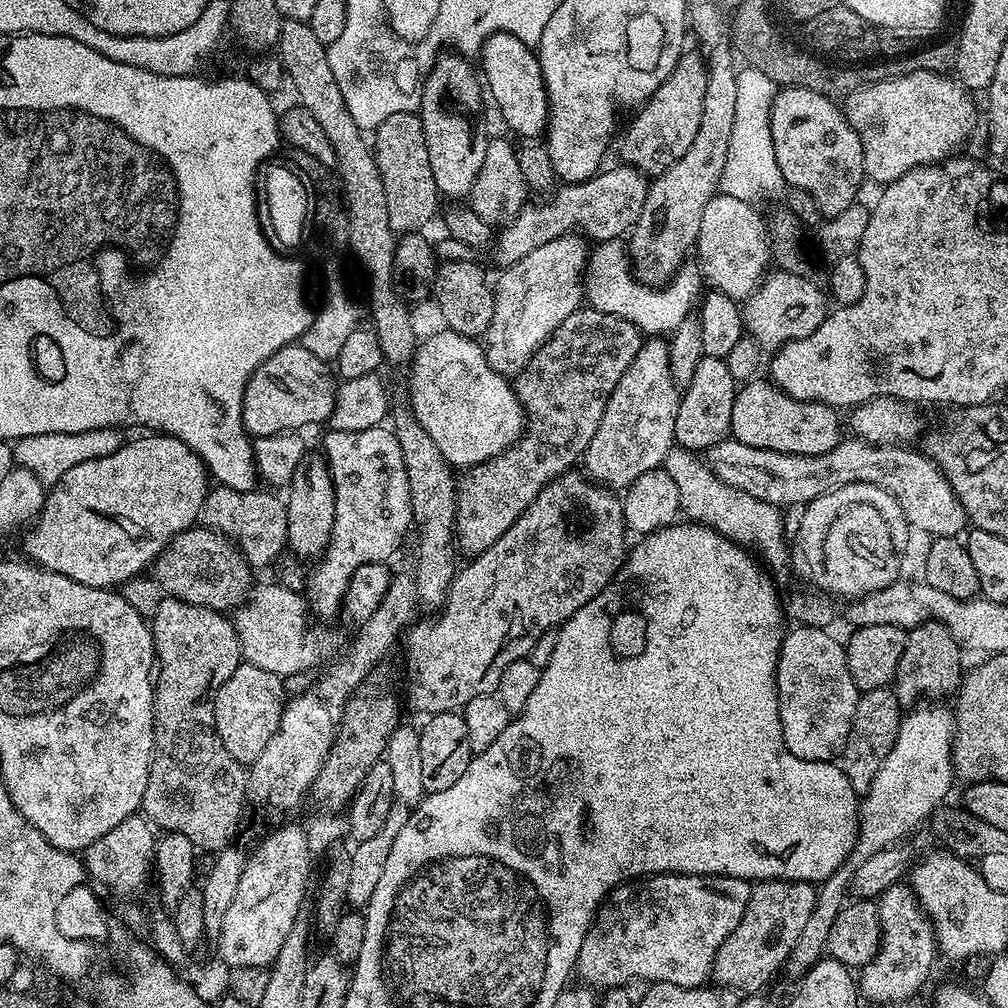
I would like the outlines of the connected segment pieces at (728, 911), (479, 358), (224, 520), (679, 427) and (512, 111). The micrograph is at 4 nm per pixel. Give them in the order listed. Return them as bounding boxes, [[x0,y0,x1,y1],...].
[[575,872,753,990],[406,330,526,470],[202,487,288,570],[674,356,738,450],[480,32,549,137]]

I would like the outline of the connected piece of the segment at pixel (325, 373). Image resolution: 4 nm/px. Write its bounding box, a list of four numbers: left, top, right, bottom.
[242,343,338,438]

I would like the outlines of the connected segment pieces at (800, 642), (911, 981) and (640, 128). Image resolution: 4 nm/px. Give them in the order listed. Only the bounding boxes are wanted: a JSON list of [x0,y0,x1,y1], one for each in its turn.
[[776,626,861,762],[858,882,938,1004],[619,51,708,178]]

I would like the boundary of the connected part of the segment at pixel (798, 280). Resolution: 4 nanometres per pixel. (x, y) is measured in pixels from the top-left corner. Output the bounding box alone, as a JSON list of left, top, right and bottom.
[743,270,826,350]

